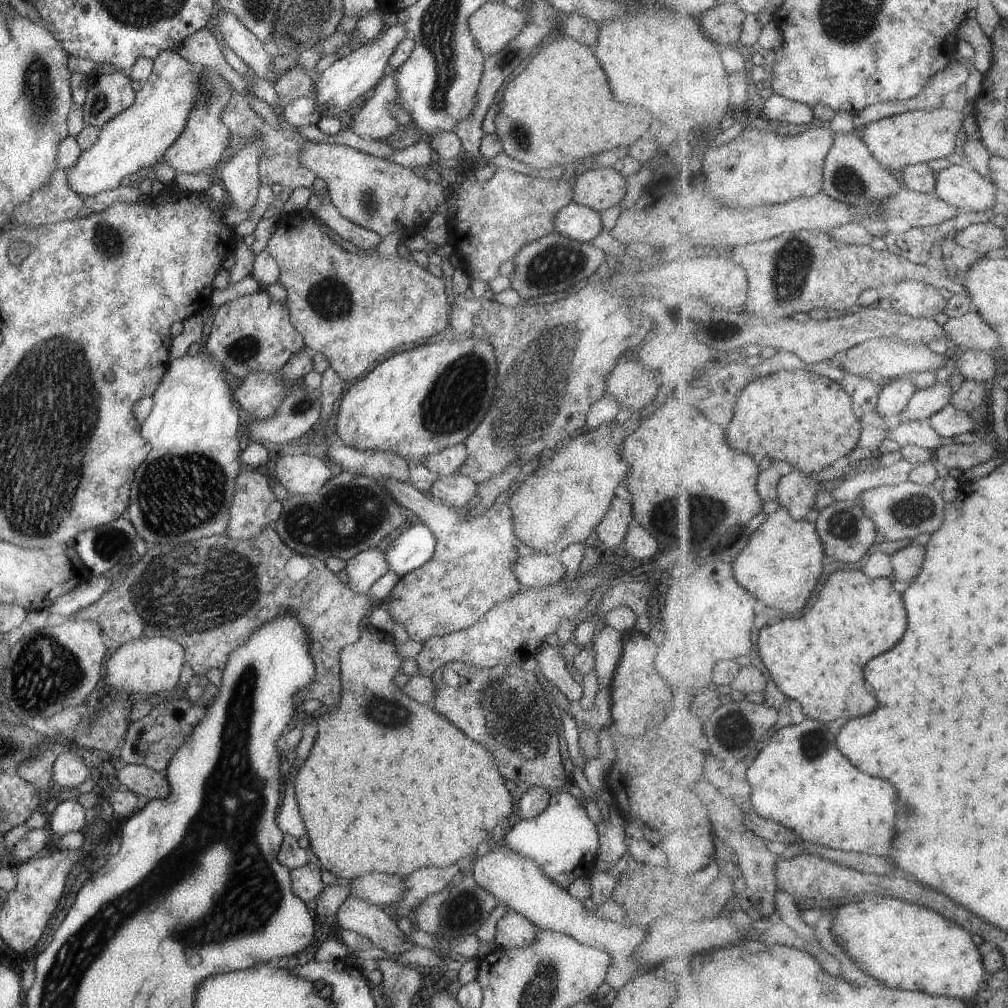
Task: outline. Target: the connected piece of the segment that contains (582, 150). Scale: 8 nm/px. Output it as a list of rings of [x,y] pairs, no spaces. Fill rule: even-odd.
[[[557,33],[543,42],[534,51],[534,54],[523,64],[523,70],[520,71],[513,80],[508,82],[503,91],[501,103],[498,105],[498,110],[494,118],[494,126],[496,128],[495,134],[501,141],[502,151],[509,156],[511,160],[522,162],[531,169],[539,168],[539,170],[541,170],[541,168],[550,167],[561,168],[567,163],[575,163],[577,161],[586,162],[593,154],[599,154],[601,151],[611,150],[611,148],[619,146],[628,147],[639,137],[650,135],[655,132],[655,122],[650,112],[643,110],[643,108],[637,108],[637,106],[625,106],[623,103],[617,104],[617,102],[613,102],[613,96],[611,96],[611,92],[609,92],[609,86],[607,86],[604,70],[601,68],[601,65],[594,55],[593,47],[578,43],[576,40],[565,37],[560,33]]]

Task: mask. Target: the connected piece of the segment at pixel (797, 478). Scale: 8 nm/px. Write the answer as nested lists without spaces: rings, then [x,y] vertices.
[[[794,469],[779,482],[777,502],[791,513],[793,520],[805,520],[817,502],[815,485],[809,484],[805,473]]]

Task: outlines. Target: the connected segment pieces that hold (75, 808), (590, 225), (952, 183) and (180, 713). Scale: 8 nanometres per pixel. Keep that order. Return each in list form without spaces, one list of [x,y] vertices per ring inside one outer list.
[[[68,798],[57,803],[47,817],[47,830],[54,838],[60,838],[67,832],[81,831],[82,828],[87,827],[85,809],[77,803],[77,798]]]
[[[569,201],[552,218],[553,230],[558,235],[589,243],[601,230],[600,212]]]
[[[957,159],[937,173],[936,196],[963,212],[985,214],[993,209],[996,188],[980,172]]]
[[[185,696],[167,702],[158,700],[148,714],[127,725],[117,754],[126,764],[143,765],[164,773],[173,753],[203,716],[203,708],[189,702]]]

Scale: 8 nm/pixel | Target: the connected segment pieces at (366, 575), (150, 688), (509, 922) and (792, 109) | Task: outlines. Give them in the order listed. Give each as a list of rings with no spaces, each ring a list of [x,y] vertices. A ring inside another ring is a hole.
[[[376,548],[361,551],[346,561],[346,584],[357,594],[367,594],[371,584],[387,570],[382,551]]]
[[[147,637],[120,644],[105,664],[104,680],[129,697],[155,698],[158,692],[171,690],[177,684],[184,662],[182,644],[167,637]]]
[[[503,911],[503,916],[496,922],[493,944],[499,947],[525,948],[533,944],[538,929],[519,913]]]
[[[773,92],[764,103],[762,116],[771,125],[778,120],[791,124],[811,124],[815,114],[808,104],[786,99],[782,94]]]

